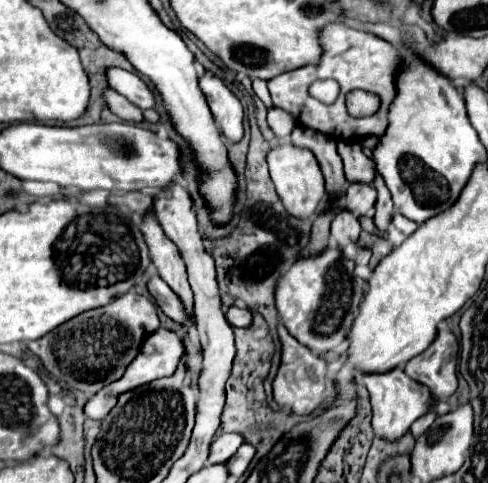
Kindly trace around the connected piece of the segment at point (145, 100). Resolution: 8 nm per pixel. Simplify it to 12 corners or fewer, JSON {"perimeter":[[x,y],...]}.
{"perimeter":[[108,66],[108,86],[142,110],[154,110],[154,94],[140,76]]}

